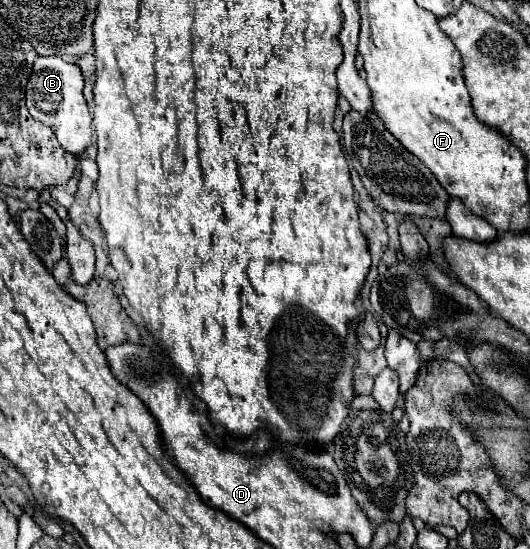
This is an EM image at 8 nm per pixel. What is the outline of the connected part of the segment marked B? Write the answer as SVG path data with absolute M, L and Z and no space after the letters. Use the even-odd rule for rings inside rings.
M38 56L26 84L26 106L30 116L50 126L58 142L72 154L80 154L92 144L92 116L82 96L82 88L84 76L80 68L58 56Z

